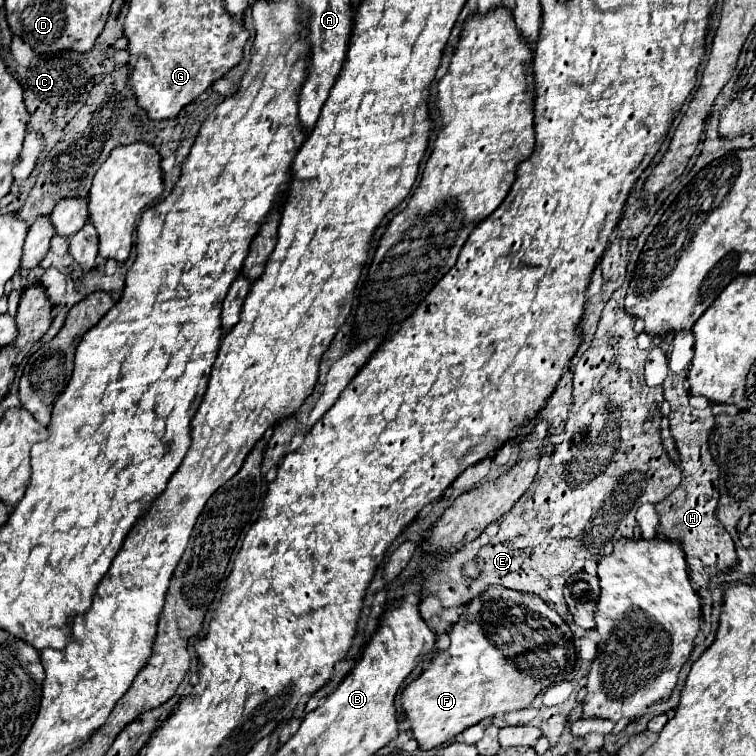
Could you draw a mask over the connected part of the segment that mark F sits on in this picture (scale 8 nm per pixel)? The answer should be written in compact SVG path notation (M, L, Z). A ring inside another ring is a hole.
M490 585L474 597L450 629L450 647L440 651L432 665L402 691L402 707L412 721L414 739L422 749L434 749L452 741L464 729L508 711L528 707L540 691L564 681L576 663L574 635L570 625L538 595Z

